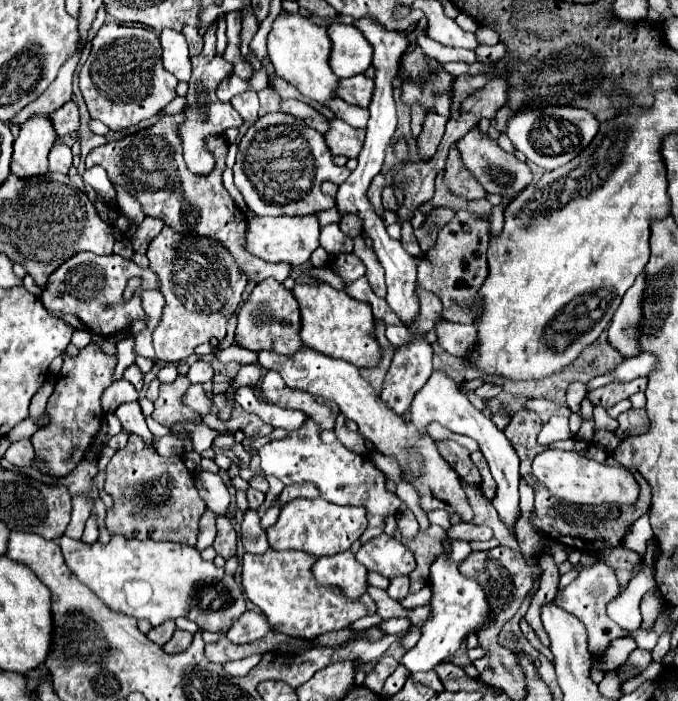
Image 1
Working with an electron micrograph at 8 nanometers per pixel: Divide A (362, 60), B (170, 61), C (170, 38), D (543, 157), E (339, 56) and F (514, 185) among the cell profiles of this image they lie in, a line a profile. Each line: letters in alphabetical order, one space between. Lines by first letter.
A E
B C
D
F

